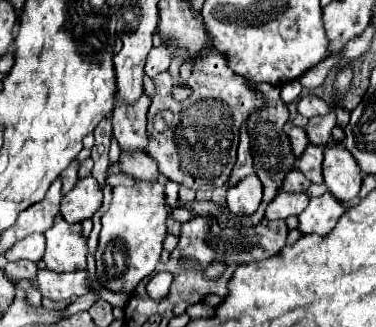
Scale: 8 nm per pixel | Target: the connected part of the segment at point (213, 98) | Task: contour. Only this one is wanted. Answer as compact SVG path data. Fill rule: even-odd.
M211 53L199 61L189 77L193 97L177 103L171 97L171 87L177 83L171 73L159 73L153 77L155 95L147 115L147 149L157 165L159 173L177 185L197 189L221 187L227 183L237 159L239 125L263 105L263 97L257 89L247 87L247 79L235 75L227 67L227 57Z

